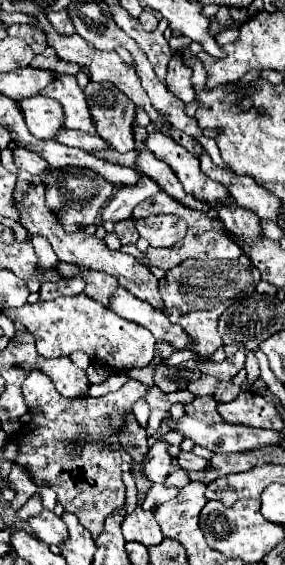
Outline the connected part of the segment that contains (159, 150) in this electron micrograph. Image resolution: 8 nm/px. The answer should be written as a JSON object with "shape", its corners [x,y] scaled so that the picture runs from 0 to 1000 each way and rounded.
{"shape":[[[537,234],[516,244],[516,258],[530,258],[530,269],[558,273],[558,280],[572,280],[572,287],[586,287],[614,301],[642,333],[663,343],[684,343],[684,350],[740,358],[740,368],[754,368],[754,358],[804,350],[796,336],[768,322],[747,322],[698,301],[698,287],[684,287],[684,276],[600,244],[572,241],[565,234]]]}

